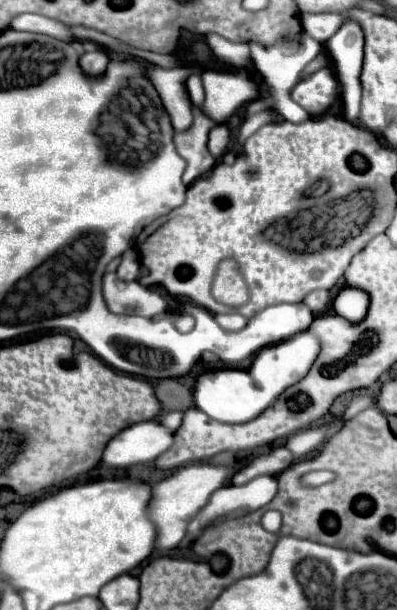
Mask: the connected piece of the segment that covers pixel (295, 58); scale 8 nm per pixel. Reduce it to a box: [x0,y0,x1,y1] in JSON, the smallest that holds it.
[249,33,321,123]

